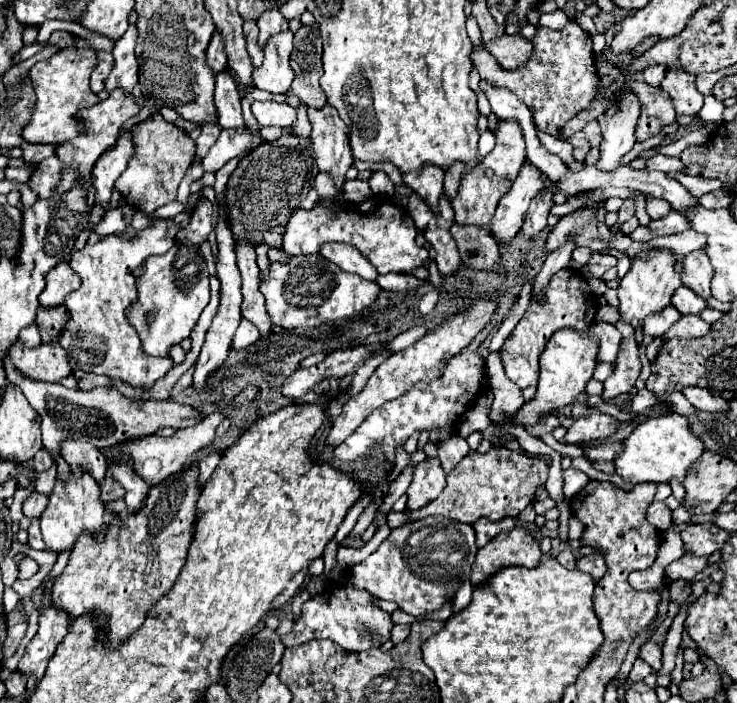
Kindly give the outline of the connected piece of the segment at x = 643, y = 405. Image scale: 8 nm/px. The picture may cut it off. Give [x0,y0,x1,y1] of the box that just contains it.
[632,389,658,413]

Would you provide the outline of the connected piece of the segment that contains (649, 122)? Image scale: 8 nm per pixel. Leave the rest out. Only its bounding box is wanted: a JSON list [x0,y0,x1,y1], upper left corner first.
[622,79,676,141]

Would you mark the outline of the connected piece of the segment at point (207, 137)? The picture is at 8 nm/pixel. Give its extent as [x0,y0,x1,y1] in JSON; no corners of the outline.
[196,125,220,159]

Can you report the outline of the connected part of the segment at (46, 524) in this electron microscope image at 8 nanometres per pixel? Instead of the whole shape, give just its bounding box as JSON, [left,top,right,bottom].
[40,471,106,553]

